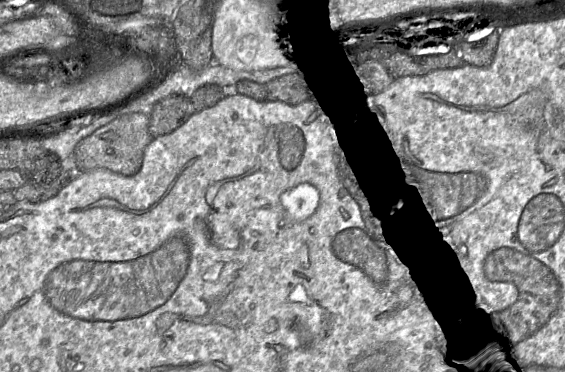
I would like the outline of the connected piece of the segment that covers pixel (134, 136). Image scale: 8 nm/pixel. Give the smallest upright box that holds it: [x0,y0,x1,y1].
[71,112,153,176]

